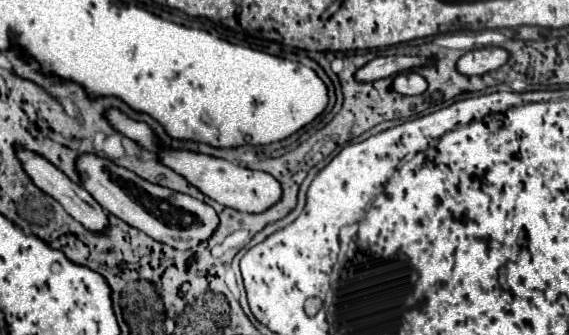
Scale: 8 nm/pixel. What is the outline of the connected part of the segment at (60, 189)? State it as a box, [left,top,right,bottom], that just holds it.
[16,149,108,233]

